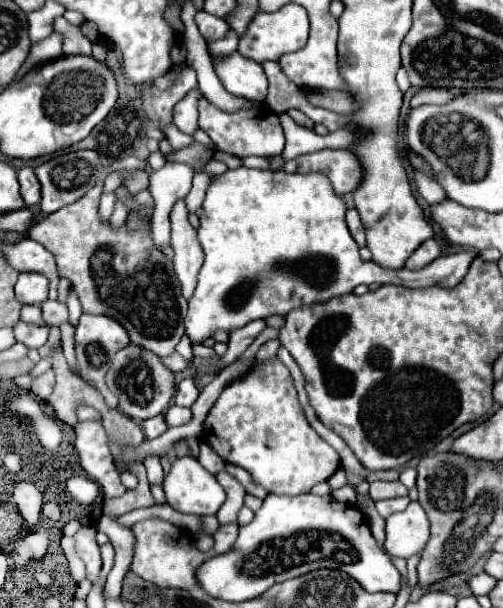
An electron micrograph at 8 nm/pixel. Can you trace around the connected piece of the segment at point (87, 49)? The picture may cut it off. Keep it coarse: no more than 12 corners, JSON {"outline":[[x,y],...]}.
{"outline":[[64,18],[54,22],[54,30],[64,34],[66,56],[90,56],[92,42],[80,26]]}

